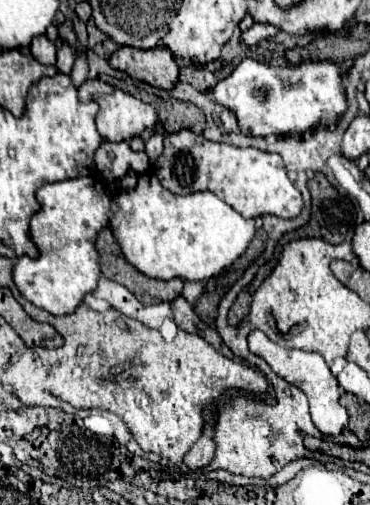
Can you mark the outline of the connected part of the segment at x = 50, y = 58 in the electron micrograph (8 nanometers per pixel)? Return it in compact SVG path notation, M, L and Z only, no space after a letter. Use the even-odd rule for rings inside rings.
M36 36L30 44L32 56L44 64L44 66L54 66L56 64L56 46L46 38L46 36Z

